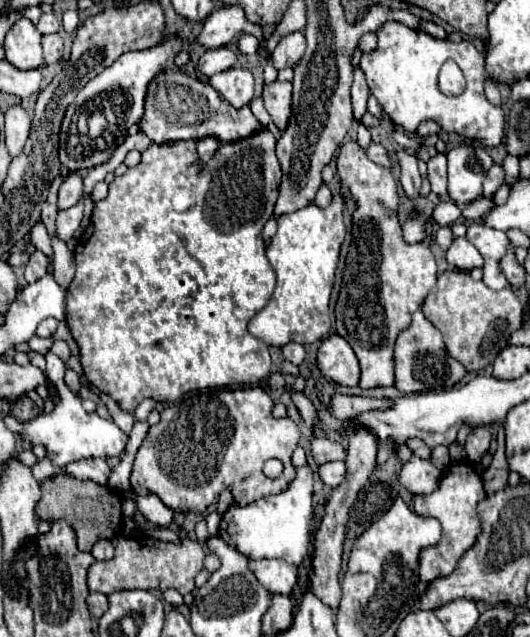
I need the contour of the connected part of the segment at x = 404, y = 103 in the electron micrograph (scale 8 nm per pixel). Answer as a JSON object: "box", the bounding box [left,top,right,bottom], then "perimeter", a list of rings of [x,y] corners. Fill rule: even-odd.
{"box":[360,23,504,147],"perimeter":[[[386,23],[378,31],[378,47],[372,53],[364,53],[360,67],[366,75],[370,91],[376,95],[380,107],[394,125],[406,133],[416,133],[424,119],[434,119],[442,129],[454,131],[468,139],[480,141],[484,147],[498,147],[504,139],[504,111],[500,105],[492,105],[484,95],[484,57],[474,49],[470,41],[452,43],[448,39],[436,39],[426,31],[410,29],[402,23]],[[444,61],[456,61],[462,69],[468,85],[462,95],[446,97],[436,87],[436,77]]]}

